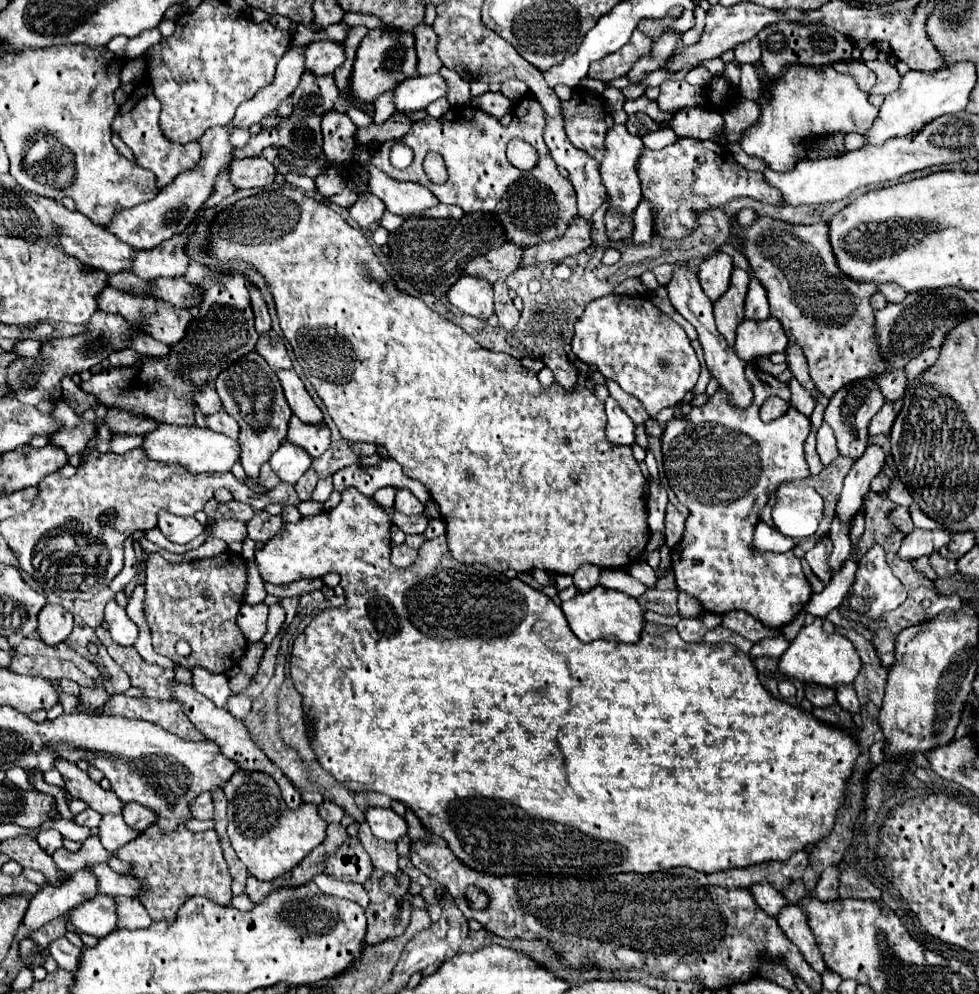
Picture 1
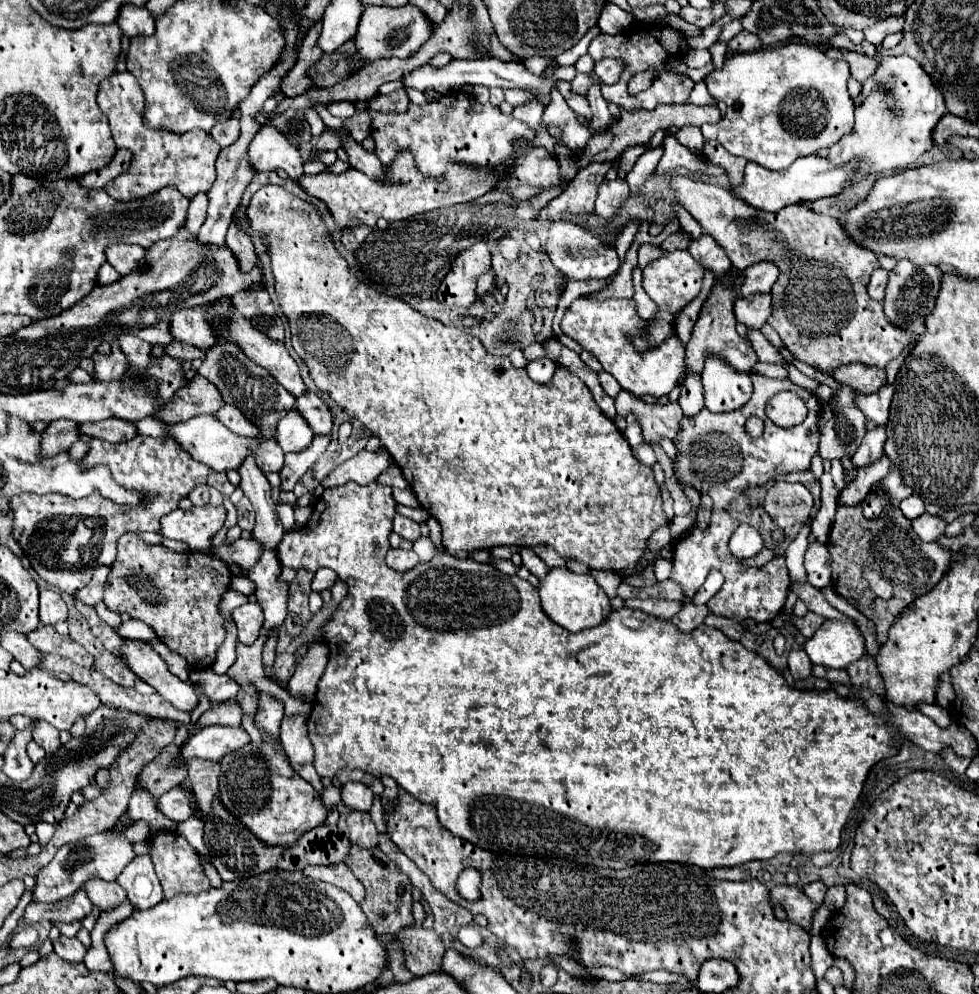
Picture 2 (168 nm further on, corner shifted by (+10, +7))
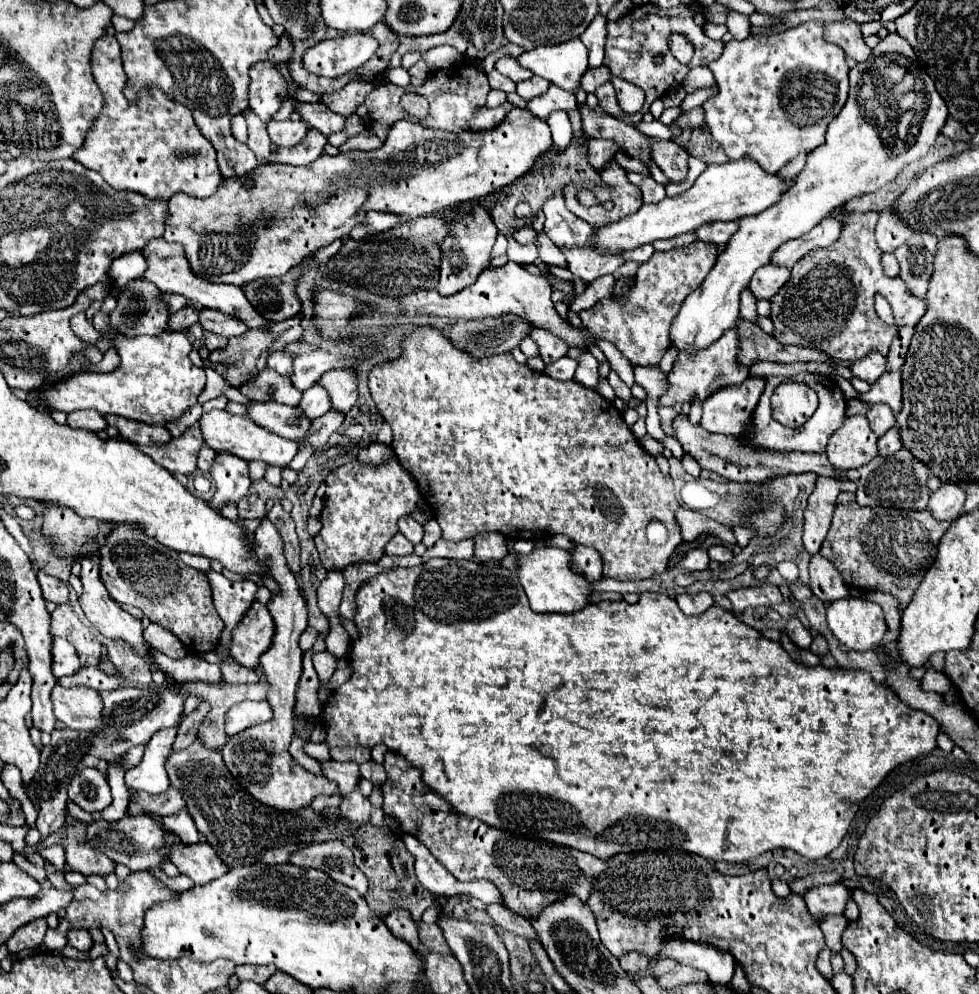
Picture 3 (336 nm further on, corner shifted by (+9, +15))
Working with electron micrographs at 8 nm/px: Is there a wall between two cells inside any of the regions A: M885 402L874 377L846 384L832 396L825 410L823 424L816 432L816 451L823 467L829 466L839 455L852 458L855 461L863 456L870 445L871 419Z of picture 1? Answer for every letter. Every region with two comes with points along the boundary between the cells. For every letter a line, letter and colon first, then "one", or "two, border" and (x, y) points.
A: two, border (824, 421), (830, 426), (834, 434), (835, 445), (839, 454)

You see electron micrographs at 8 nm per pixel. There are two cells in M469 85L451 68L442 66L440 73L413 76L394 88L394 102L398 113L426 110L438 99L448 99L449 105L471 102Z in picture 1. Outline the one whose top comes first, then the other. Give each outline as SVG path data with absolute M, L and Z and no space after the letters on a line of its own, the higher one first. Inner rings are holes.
M442 66L440 74L444 77L444 80L446 80L447 85L449 85L448 101L450 106L471 102L469 94L470 86L463 77L459 76L458 72Z
M440 73L413 76L394 88L394 102L398 113L426 110L438 99L448 99L449 85Z

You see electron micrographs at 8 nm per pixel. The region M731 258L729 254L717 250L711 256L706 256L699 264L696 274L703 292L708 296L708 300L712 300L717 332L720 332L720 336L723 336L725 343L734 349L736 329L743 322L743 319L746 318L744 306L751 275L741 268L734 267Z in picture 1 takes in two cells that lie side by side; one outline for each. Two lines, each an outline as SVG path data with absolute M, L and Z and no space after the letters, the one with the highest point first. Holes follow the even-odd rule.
M717 250L711 256L706 256L696 270L701 288L708 296L708 300L712 300L712 302L723 296L730 287L734 271L734 263L731 258L729 254Z
M734 267L729 289L712 302L717 332L720 332L720 336L723 336L725 343L732 349L736 342L736 329L746 318L744 306L750 277L750 273Z

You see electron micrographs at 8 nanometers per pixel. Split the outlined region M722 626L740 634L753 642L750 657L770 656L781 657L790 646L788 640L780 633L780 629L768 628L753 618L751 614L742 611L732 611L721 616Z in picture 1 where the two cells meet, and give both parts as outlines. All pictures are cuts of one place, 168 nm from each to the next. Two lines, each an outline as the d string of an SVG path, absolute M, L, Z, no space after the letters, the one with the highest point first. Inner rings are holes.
M732 611L721 616L722 626L740 634L747 640L756 644L765 638L774 638L780 635L781 630L776 628L768 628L763 623L753 618L751 614L742 611Z
M780 633L777 637L765 638L762 639L761 642L756 642L756 644L753 644L753 647L749 653L750 657L781 657L781 655L784 654L790 646L790 643L788 643L788 640L786 640L783 635L784 634Z

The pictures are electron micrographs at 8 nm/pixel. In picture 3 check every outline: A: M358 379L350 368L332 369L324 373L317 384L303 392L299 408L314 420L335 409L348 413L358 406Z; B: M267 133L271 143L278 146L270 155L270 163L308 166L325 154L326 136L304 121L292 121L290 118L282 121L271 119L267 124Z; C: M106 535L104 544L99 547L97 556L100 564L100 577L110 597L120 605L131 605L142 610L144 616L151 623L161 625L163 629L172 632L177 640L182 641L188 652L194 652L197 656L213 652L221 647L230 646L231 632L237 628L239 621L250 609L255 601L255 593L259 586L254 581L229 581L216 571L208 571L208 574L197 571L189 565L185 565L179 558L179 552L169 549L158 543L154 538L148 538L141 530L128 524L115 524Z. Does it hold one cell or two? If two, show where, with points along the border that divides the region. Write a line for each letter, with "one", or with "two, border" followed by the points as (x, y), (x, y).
A: two, border (316, 384), (319, 384), (329, 395), (331, 408)
B: two, border (311, 128), (295, 145), (278, 148)
C: two, border (207, 574), (212, 594), (212, 604), (223, 622), (219, 645)

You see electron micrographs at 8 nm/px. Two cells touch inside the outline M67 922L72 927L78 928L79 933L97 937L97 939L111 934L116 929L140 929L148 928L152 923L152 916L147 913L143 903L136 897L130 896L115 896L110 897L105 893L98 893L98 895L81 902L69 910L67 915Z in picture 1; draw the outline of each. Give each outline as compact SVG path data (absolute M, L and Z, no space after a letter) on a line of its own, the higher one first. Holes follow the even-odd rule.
M105 893L81 902L69 910L67 922L78 928L79 933L97 937L111 934L117 929L116 904L114 897Z
M115 896L117 929L148 928L152 923L152 916L147 913L143 903L136 897Z

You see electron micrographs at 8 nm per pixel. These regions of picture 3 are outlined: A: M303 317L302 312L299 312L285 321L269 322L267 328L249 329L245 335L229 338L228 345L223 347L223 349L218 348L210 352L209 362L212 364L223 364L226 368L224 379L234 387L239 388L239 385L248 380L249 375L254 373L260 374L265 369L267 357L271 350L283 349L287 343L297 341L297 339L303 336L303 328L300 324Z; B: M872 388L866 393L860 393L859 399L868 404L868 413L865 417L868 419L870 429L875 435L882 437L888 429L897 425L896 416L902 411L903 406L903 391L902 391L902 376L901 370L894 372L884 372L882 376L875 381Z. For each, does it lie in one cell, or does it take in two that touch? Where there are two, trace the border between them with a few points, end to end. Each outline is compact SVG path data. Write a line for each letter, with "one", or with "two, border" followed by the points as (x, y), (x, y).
A: one
B: two, border (868, 404), (884, 403), (895, 416)

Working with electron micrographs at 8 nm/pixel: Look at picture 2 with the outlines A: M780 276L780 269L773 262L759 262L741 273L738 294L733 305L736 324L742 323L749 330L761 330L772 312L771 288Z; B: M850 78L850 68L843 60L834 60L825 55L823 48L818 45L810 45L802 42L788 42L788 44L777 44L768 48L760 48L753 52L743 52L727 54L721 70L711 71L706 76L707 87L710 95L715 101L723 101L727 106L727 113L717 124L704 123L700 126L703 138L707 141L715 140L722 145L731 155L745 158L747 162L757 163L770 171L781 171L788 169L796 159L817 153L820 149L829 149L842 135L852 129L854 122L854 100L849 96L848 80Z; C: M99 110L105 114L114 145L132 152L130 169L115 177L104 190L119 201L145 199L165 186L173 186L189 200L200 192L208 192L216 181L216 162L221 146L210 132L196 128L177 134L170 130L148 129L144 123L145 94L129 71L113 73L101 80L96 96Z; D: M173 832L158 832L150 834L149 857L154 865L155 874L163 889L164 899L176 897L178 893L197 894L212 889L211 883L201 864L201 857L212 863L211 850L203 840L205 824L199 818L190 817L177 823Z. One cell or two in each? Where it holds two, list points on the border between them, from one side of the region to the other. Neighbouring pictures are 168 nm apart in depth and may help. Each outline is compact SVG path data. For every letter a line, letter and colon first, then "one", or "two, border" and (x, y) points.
A: two, border (769, 293), (754, 293), (749, 296), (739, 295)
B: one
C: one
D: two, border (176, 832), (179, 832), (201, 856)

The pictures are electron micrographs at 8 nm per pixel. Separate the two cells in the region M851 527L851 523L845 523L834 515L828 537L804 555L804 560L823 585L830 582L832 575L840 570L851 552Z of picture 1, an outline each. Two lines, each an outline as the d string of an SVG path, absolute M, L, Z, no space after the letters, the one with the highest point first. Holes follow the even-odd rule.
M834 515L834 520L831 522L831 528L828 533L828 537L833 543L830 557L832 575L835 575L840 570L851 552L851 538L849 538L851 527L851 523L845 523L838 518L838 515Z
M826 537L819 542L815 548L805 553L807 564L811 568L813 574L817 579L821 580L823 585L828 584L832 577L832 570L830 565L830 557L833 549L833 543Z

